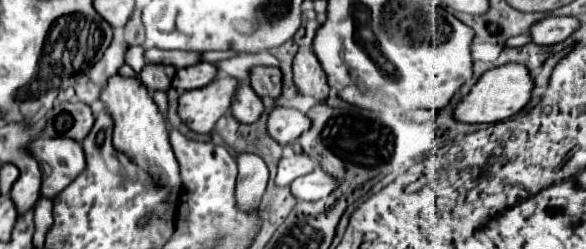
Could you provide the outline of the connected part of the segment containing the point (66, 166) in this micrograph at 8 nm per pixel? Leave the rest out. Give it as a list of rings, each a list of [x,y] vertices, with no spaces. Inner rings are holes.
[[[64,135],[60,136],[38,136],[34,142],[28,144],[28,152],[36,158],[36,162],[42,168],[44,198],[54,198],[54,194],[62,192],[86,168],[82,146]],[[44,168],[48,176],[44,176]]]

